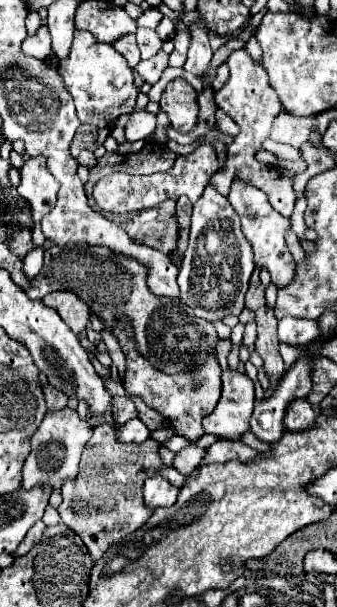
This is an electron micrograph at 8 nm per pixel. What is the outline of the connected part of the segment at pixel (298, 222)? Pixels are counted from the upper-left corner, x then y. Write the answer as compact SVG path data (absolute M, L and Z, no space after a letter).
M303 192L303 196L299 196L299 198L297 198L297 204L295 204L294 211L291 216L291 228L297 236L302 235L305 230L307 230L304 220L305 204L307 204L307 198L305 198L305 192Z

